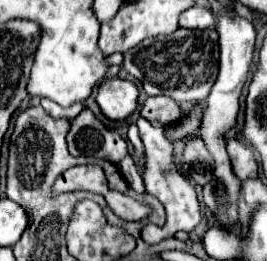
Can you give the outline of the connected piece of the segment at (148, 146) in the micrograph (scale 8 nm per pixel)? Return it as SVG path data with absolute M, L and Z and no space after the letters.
M143 118L137 120L137 128L139 128L139 136L143 142L143 158L145 158L145 166L143 166L143 184L145 190L151 190L151 194L155 198L159 198L159 202L165 206L167 212L167 220L169 220L169 236L173 236L177 230L185 230L191 232L195 230L201 220L201 206L195 194L195 188L191 186L189 178L185 174L181 174L181 170L175 164L175 146L171 142L171 138L167 136L167 132L159 126L153 126L149 122L145 122Z

